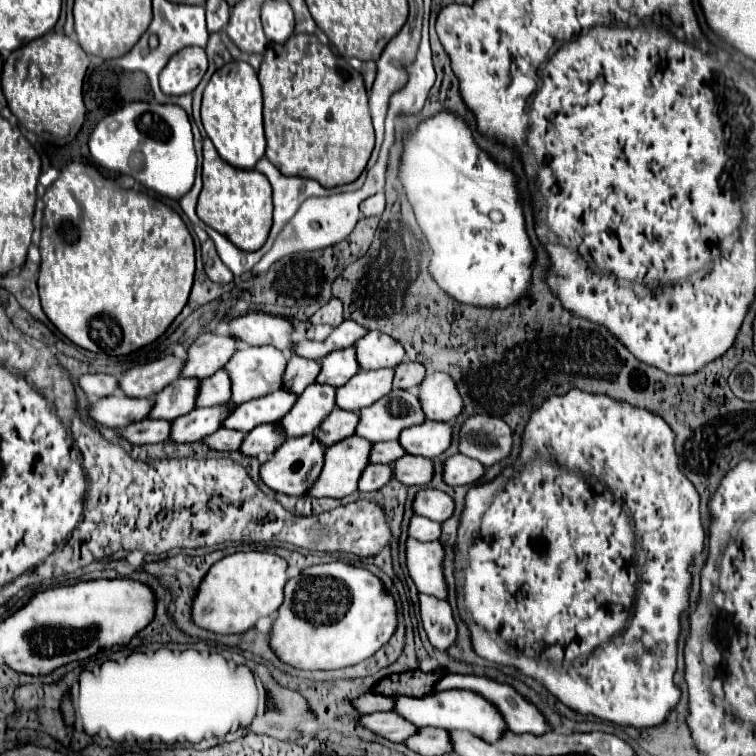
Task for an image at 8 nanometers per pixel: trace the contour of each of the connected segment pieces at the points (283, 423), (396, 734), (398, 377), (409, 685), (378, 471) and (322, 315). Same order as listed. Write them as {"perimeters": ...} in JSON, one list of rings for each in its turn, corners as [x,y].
{"perimeters":[[[[312,383],[304,389],[304,393],[296,399],[294,407],[278,419],[278,427],[286,437],[302,437],[312,435],[324,417],[336,407],[334,405],[334,387]]],[[[394,711],[362,715],[358,719],[358,725],[372,731],[374,735],[384,737],[394,743],[402,743],[404,739],[408,739],[408,735],[416,733],[416,727],[412,723],[408,723],[406,719],[402,719],[400,715],[396,715]]],[[[402,361],[396,369],[394,369],[394,381],[392,385],[404,391],[416,391],[418,385],[422,383],[426,375],[424,365],[420,363],[412,363],[412,361]]],[[[408,671],[408,673],[400,673],[400,675],[388,675],[372,687],[372,693],[386,695],[386,697],[398,697],[398,695],[424,697],[424,695],[432,693],[432,683],[436,683],[436,679],[440,675],[442,675],[440,671],[434,671],[434,673]]],[[[368,465],[360,479],[358,479],[358,491],[376,491],[382,489],[392,477],[390,465]]],[[[330,299],[324,307],[320,307],[312,317],[310,323],[318,325],[318,323],[326,323],[330,327],[338,327],[342,323],[342,303],[338,299]]]]}

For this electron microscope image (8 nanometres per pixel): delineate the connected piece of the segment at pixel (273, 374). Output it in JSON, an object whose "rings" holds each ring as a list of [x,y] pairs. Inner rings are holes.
{"rings":[[[240,345],[238,351],[232,355],[232,359],[224,365],[224,371],[230,375],[232,381],[232,403],[244,403],[256,397],[264,397],[268,393],[274,393],[282,389],[282,371],[286,367],[288,359],[284,357],[282,351],[278,351],[272,345],[262,345],[262,347],[250,347],[250,345]]]}

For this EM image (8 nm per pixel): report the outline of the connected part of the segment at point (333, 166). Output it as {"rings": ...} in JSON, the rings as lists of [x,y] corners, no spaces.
{"rings":[[[298,33],[286,43],[270,43],[258,71],[264,97],[264,131],[266,157],[284,175],[316,179],[324,187],[338,187],[356,181],[364,171],[374,149],[374,129],[368,109],[368,97],[362,75],[350,63],[336,55],[330,45],[318,41],[316,35]]]}

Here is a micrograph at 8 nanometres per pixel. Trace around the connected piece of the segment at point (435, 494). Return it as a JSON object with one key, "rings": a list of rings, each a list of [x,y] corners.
{"rings":[[[420,489],[414,497],[412,509],[416,515],[422,515],[430,521],[438,521],[442,523],[444,519],[448,519],[454,511],[454,501],[438,489]]]}

